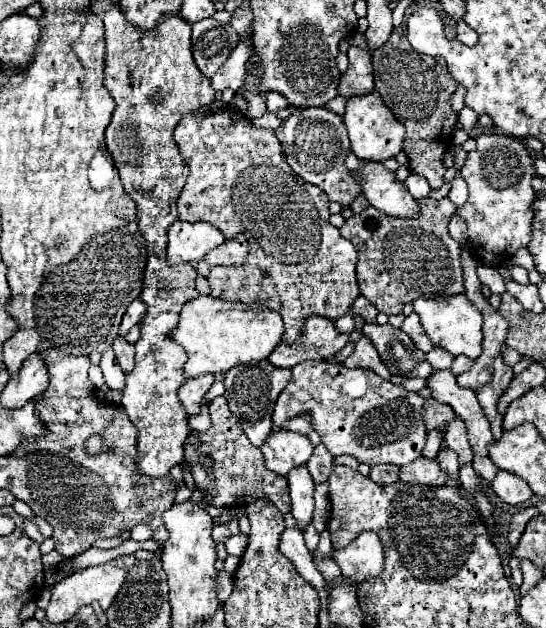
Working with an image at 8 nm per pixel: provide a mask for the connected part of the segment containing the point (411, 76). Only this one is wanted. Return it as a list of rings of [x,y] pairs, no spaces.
[[[405,24],[391,34],[387,44],[383,44],[371,54],[375,90],[381,94],[393,116],[407,130],[403,150],[409,158],[411,172],[425,176],[431,188],[439,188],[443,184],[445,174],[441,156],[451,144],[453,124],[457,122],[457,114],[449,104],[449,96],[457,90],[459,84],[447,72],[447,64],[443,62],[443,58],[433,58],[425,54],[419,56],[417,52],[413,52],[403,30]]]

